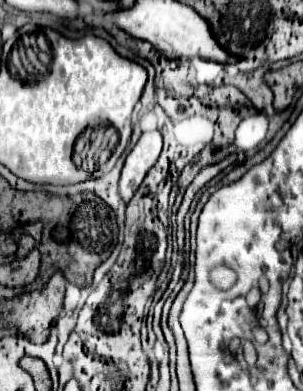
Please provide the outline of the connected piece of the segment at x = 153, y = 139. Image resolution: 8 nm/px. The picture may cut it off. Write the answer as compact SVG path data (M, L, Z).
M158 130L142 132L142 136L136 142L136 146L132 148L132 152L126 156L126 162L124 162L124 168L122 168L118 194L124 202L130 202L130 198L138 190L138 186L142 184L144 176L148 174L148 170L156 164L160 150L162 150L160 132Z

